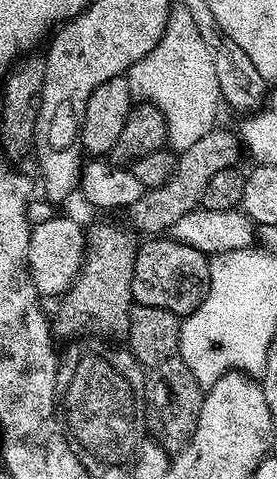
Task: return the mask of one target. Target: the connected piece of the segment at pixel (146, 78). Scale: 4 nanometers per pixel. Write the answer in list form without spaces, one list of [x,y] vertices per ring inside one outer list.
[[[169,20],[163,30],[163,38],[153,49],[135,66],[131,66],[127,73],[132,95],[138,101],[154,104],[163,114],[167,122],[167,144],[170,149],[183,153],[187,146],[195,146],[203,134],[212,132],[218,123],[217,111],[223,108],[221,91],[219,90],[219,78],[215,78],[215,62],[211,62],[211,50],[207,50],[207,42],[199,35],[195,22],[190,20]]]

